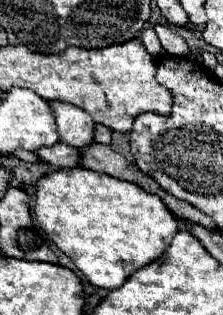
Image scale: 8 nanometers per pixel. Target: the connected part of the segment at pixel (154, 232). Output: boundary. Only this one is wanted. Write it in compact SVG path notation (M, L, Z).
M65 168L53 170L45 174L37 184L37 202L35 202L35 220L47 238L69 258L77 260L77 268L85 274L85 278L99 288L113 290L121 286L129 272L139 270L151 260L159 258L165 248L171 244L175 232L179 230L177 220L167 206L157 198L139 188L137 184L129 184L127 180L111 178L99 172L91 172L85 168Z

